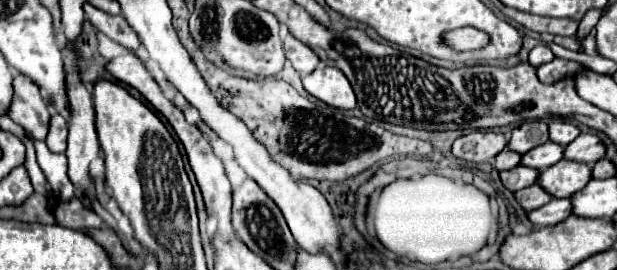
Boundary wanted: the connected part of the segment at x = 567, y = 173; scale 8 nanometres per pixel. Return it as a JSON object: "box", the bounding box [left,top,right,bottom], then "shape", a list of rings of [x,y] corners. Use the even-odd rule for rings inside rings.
{"box":[538,161,592,199],"shape":[[[558,161],[556,165],[540,171],[538,185],[544,187],[546,193],[550,193],[556,199],[572,197],[576,191],[580,191],[588,181],[592,179],[590,167],[578,161]]]}

